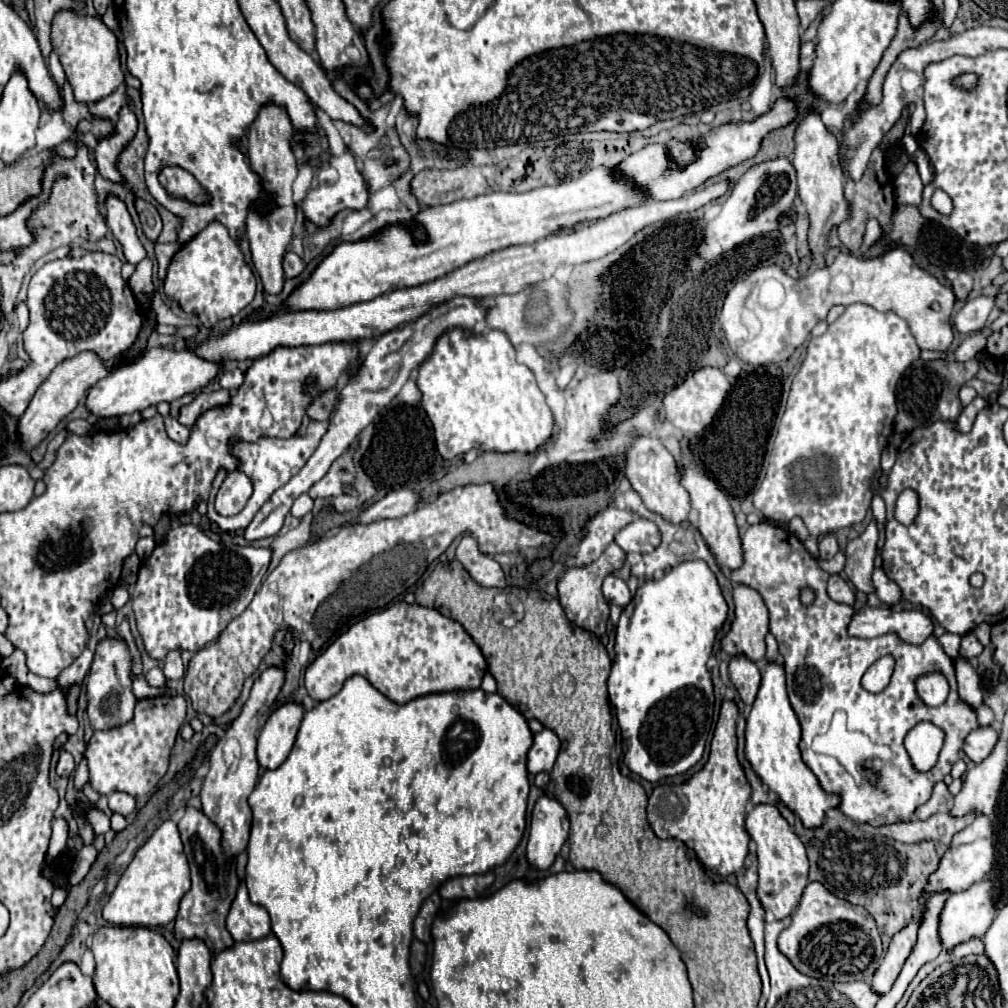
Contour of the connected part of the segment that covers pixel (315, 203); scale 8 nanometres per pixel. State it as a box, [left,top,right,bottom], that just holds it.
[301,152,369,226]

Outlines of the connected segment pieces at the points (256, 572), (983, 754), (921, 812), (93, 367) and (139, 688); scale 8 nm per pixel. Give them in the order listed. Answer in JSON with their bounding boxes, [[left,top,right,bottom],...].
[[131,524,269,660],[963,726,999,764],[913,782,953,820],[19,352,109,452],[133,676,165,700]]

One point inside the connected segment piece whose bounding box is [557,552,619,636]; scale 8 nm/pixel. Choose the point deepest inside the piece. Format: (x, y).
(580, 588)

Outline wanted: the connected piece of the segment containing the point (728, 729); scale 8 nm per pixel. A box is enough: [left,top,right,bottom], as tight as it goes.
[647,700,751,876]

